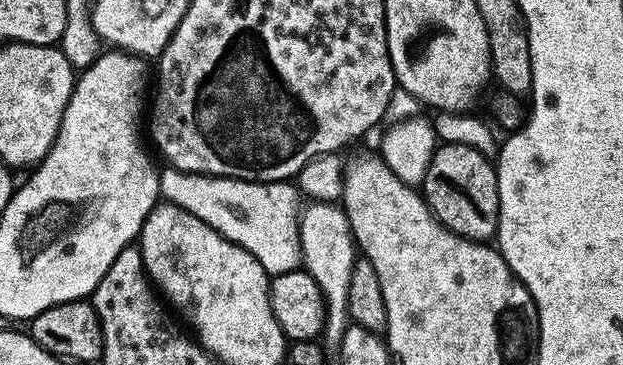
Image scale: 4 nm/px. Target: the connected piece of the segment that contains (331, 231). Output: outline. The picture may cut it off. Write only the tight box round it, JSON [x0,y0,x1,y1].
[300,202,358,349]

